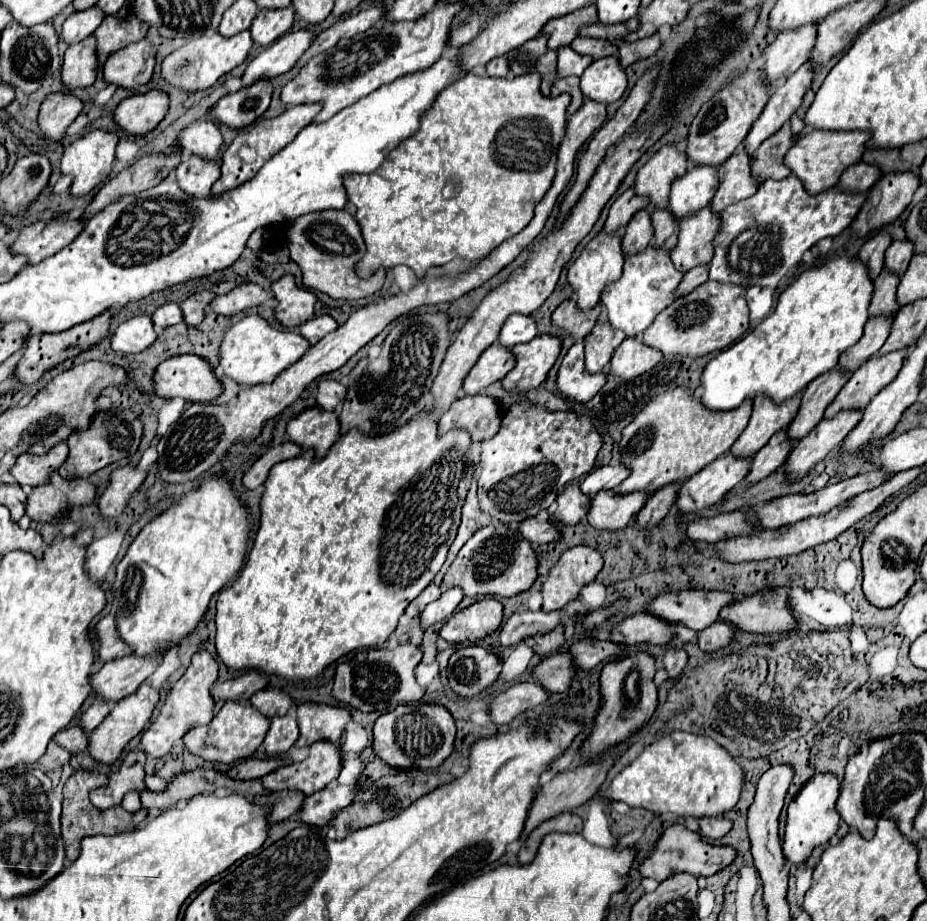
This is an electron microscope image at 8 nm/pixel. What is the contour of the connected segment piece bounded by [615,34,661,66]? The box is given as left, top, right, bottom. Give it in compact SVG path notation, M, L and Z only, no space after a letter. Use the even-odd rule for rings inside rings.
M653 34L649 38L643 38L643 40L637 40L637 42L627 42L627 40L617 40L615 42L619 46L619 58L621 58L621 64L623 66L629 66L637 60L643 60L643 58L649 58L653 56L659 48L661 48L661 38L659 34Z

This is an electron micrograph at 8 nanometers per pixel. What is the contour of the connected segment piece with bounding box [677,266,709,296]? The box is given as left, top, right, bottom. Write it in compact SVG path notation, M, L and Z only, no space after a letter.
M699 266L699 268L693 268L693 270L685 272L681 286L677 286L677 296L689 294L693 288L697 288L703 282L707 282L707 272L709 272L707 266Z

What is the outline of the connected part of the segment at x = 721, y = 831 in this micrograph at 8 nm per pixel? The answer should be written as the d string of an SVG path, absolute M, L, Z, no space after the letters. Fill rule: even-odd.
M715 816L715 818L701 818L699 820L699 834L709 840L717 840L725 836L731 830L731 822L725 816Z

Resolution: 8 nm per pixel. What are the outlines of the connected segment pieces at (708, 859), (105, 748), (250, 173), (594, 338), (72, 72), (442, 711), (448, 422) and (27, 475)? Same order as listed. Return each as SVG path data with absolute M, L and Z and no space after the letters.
M673 824L669 826L661 838L657 840L657 844L653 846L651 854L641 862L639 866L639 874L641 876L651 876L659 882L663 882L665 878L669 878L671 874L677 872L689 872L693 876L711 876L719 870L723 870L727 864L731 864L735 858L735 850L729 846L713 846L701 840L701 836L697 832L687 830L683 824Z
M141 684L141 688L137 692L133 692L129 698L123 698L121 702L115 702L109 716L97 726L97 730L93 730L89 734L89 754L93 760L101 762L101 764L113 764L121 758L125 746L131 742L131 738L135 738L141 730L147 730L155 702L159 700L159 690L149 686L149 684Z
M297 104L287 108L281 116L277 118L267 118L267 120L259 120L257 124L253 124L253 128L243 130L225 150L223 160L221 160L221 178L213 184L213 190L209 196L221 196L229 190L235 190L237 186L243 186L243 182L249 182L249 178L253 178L259 168L273 158L281 148L285 148L305 126L309 126L313 122L313 118L321 112L321 104Z
M601 312L593 332L585 338L585 372L589 374L605 372L613 352L627 338L623 332L613 330L605 318L605 312Z
M89 36L83 42L71 44L63 58L61 82L67 90L87 88L95 82L97 76L97 54L95 54L95 38Z
M403 704L375 720L373 726L373 752L391 768L437 768L453 752L455 720L447 708L439 704Z
M477 394L453 402L453 406L439 420L439 434L449 430L465 430L471 434L471 442L483 442L499 430L499 424L499 404L491 396Z
M65 442L53 446L53 450L49 450L43 456L23 454L17 458L17 464L11 468L11 474L21 486L47 484L51 474L63 466L63 462L67 460L67 454L69 454L69 450L67 450Z

